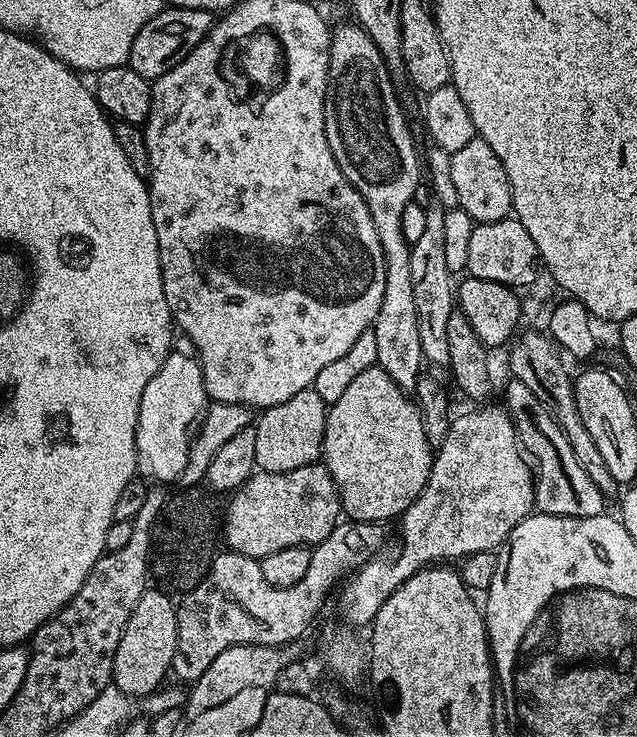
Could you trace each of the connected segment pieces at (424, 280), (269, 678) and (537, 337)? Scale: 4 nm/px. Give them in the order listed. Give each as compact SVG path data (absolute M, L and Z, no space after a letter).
M435 198L425 205L424 213L425 232L418 238L416 243L410 246L410 278L413 287L414 308L418 317L418 338L422 345L422 352L425 361L431 365L436 364L440 368L447 367L449 362L449 350L447 349L447 323L450 316L456 310L454 284L451 284L452 273L446 266L446 254L443 253L443 219L447 209Z
M243 644L242 646L230 646L202 670L197 680L191 681L188 692L188 701L182 704L182 712L190 719L198 718L198 714L218 706L221 702L227 702L232 696L237 696L241 690L249 686L271 689L276 683L278 674L290 662L297 659L298 654L292 646L262 646L261 644Z
M521 331L511 341L510 347L507 349L507 352L509 351L508 364L512 367L511 375L515 379L521 380L530 389L530 394L534 394L534 398L541 400L548 411L552 413L558 426L566 434L566 442L570 442L570 451L574 453L574 458L578 458L578 466L582 466L582 470L586 470L590 482L594 482L594 486L598 486L598 490L605 498L612 498L612 495L615 497L618 492L616 479L612 477L609 468L606 467L598 445L594 443L594 438L590 438L590 430L586 430L586 426L582 426L582 414L578 414L578 402L574 398L574 380L571 375L568 377L568 372L564 369L563 362L560 361L561 353L543 331L540 331L541 333L523 332Z

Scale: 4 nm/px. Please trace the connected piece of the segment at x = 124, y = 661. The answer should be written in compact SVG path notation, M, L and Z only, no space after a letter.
M156 588L145 590L142 598L138 598L138 606L134 606L134 614L130 614L130 622L126 622L122 642L118 642L112 684L130 698L150 695L163 682L164 675L169 675L172 659L176 657L177 638L178 618L167 594L159 593Z

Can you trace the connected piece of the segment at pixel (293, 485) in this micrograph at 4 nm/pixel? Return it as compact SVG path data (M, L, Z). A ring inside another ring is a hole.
M320 462L289 472L257 471L241 488L231 493L229 500L232 501L227 501L224 513L224 521L229 523L224 539L231 551L257 558L274 554L274 550L286 550L286 546L318 545L337 531L336 519L342 516L340 495L334 478Z

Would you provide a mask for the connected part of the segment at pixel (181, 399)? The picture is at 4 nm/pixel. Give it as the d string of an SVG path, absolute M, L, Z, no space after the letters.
M169 352L158 374L154 374L154 378L146 382L146 390L142 390L134 456L139 467L141 464L160 482L172 482L175 476L183 473L188 462L190 434L197 431L210 404L208 391L204 389L202 366L199 359L188 352Z

